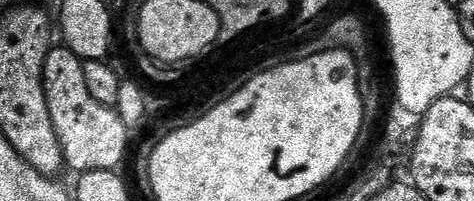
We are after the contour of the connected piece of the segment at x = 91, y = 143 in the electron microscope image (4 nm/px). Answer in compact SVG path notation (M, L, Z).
M56 45L48 52L44 66L44 92L65 164L73 167L76 173L117 170L128 151L130 129L123 124L115 107L102 105L102 101L90 94L84 76L84 63L68 47Z

